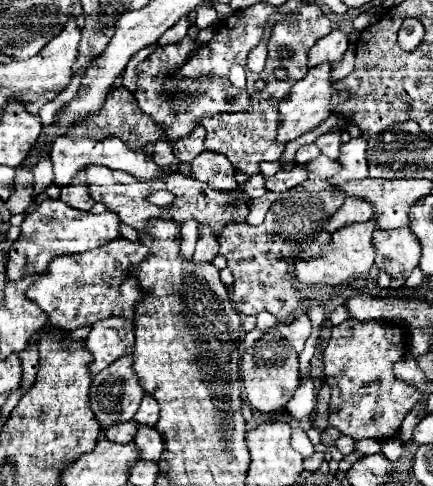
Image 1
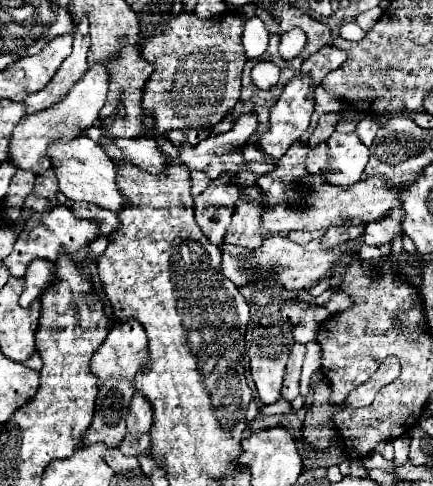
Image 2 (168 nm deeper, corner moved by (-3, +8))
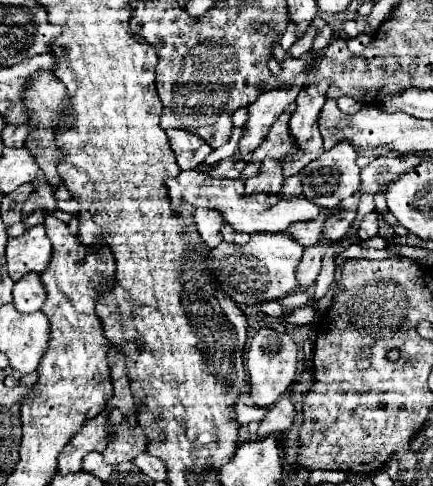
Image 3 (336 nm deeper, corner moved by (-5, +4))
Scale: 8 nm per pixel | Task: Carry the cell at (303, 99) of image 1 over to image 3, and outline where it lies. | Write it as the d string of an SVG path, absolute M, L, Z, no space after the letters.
M287 112L277 118L277 122L273 124L273 128L269 130L269 136L253 152L251 160L247 162L247 166L241 172L242 179L245 180L251 178L251 176L255 176L255 172L261 168L261 162L269 156L269 150L272 150L272 159L279 159L285 155L293 154L297 150L293 138L289 134L289 118L291 116Z

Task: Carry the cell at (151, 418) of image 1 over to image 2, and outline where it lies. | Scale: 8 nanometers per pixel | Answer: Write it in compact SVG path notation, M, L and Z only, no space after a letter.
M135 392L135 398L131 400L129 416L127 416L127 432L131 436L139 436L143 432L149 432L151 424L153 424L151 402L141 392Z

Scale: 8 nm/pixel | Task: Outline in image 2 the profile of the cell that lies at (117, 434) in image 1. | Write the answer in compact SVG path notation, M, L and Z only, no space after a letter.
M143 434L143 436L137 436L137 438L133 438L133 436L125 436L121 442L119 442L119 450L125 454L125 456L139 456L139 452L141 450L149 450L149 434Z

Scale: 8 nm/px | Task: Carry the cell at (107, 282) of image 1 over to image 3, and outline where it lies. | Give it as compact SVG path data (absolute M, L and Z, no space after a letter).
M25 274L15 282L13 288L13 306L21 312L37 312L41 310L46 300L44 286L39 280L39 274Z

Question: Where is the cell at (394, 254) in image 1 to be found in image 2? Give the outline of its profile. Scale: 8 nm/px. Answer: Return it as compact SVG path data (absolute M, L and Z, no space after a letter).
M395 208L389 216L375 220L371 224L365 226L365 234L363 234L363 242L371 244L371 246L383 246L383 244L393 244L395 236L403 238L403 210Z

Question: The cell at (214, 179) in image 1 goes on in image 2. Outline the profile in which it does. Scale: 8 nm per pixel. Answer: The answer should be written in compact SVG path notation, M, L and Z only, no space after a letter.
M223 172L195 198L195 222L211 244L223 244L225 230L231 222L231 212L241 196L239 188L237 176Z

